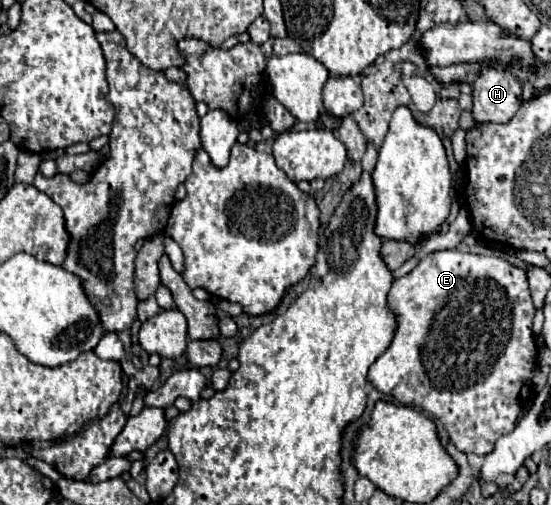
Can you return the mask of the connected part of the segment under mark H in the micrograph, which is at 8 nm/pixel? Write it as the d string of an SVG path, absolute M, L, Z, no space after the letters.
M486 69L472 89L476 123L508 123L522 103L522 85L512 73L502 73L502 69Z

